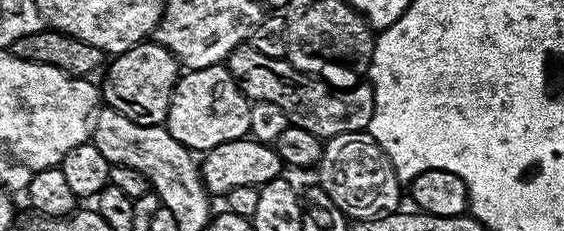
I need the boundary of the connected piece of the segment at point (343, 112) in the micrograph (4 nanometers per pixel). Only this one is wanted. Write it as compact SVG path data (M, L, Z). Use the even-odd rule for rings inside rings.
M251 43L234 49L227 58L226 66L249 101L273 103L286 114L291 127L310 130L310 134L321 138L363 132L374 114L374 90L371 84L361 82L352 88L332 88L325 80L299 72L286 58L279 60L258 54Z

